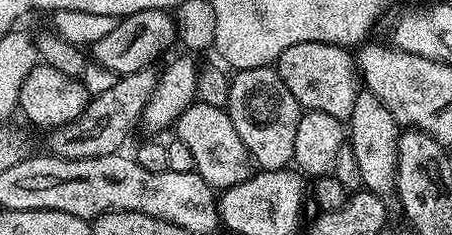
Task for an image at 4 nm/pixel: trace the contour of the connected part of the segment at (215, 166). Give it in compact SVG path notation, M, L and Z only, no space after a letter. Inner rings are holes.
M196 101L175 120L174 131L174 138L184 142L193 155L195 174L202 177L212 189L232 187L253 174L251 155L245 149L245 141L237 137L237 129L233 129L233 121L227 116L226 110Z

